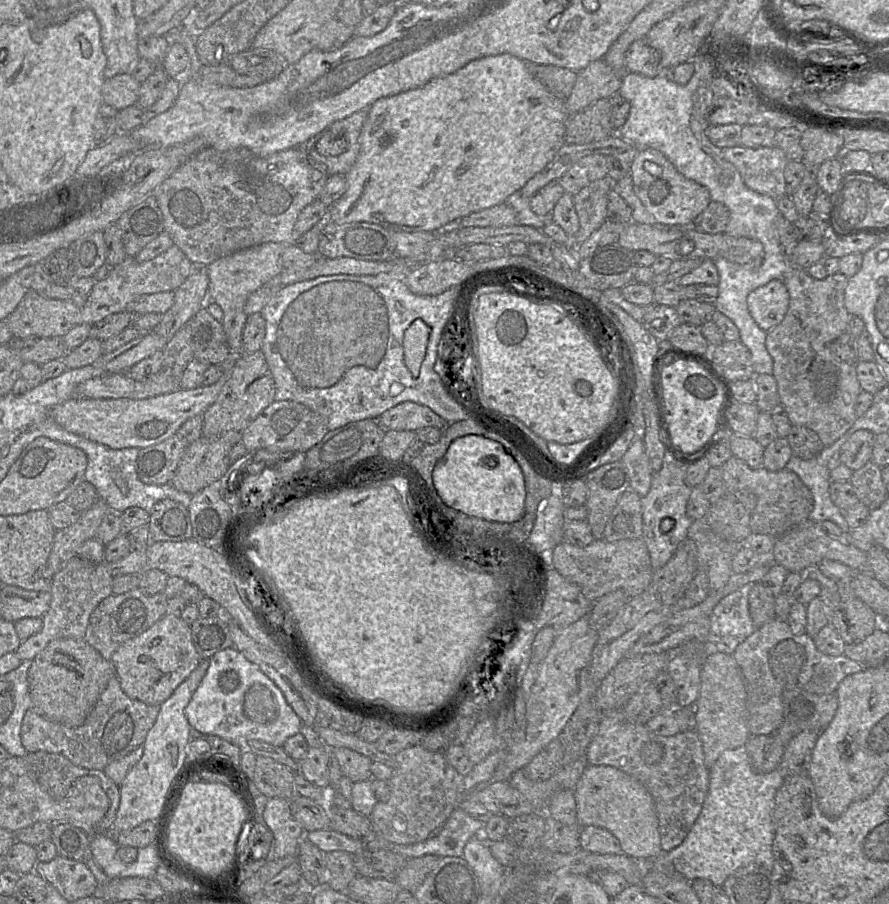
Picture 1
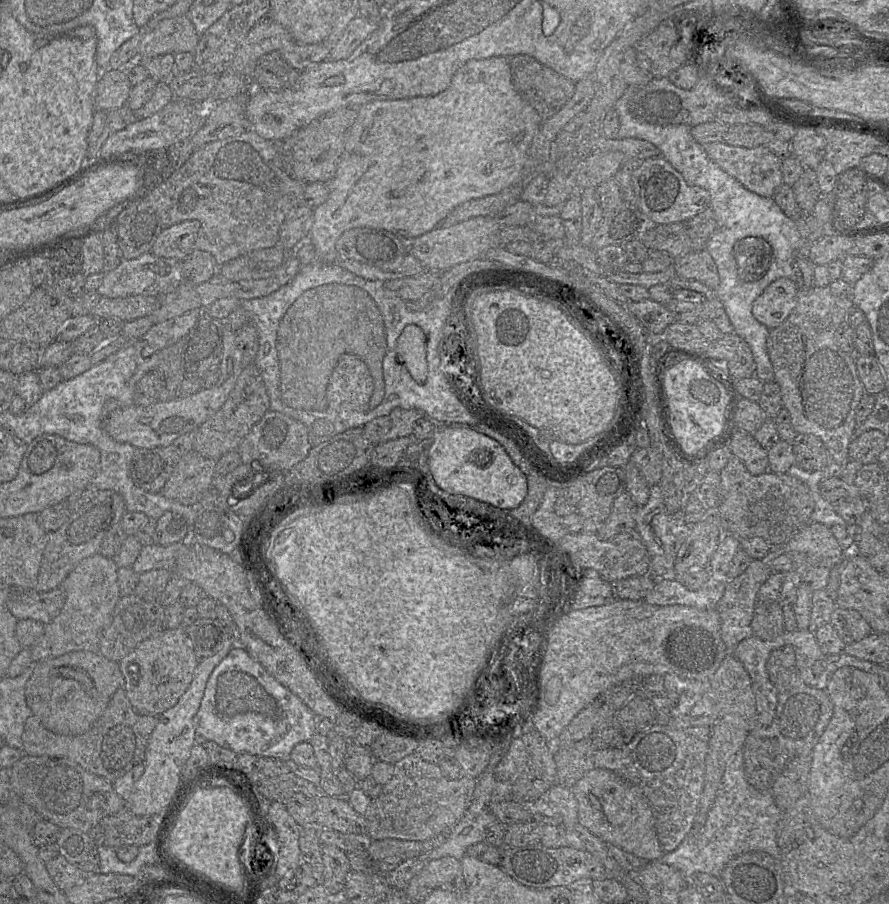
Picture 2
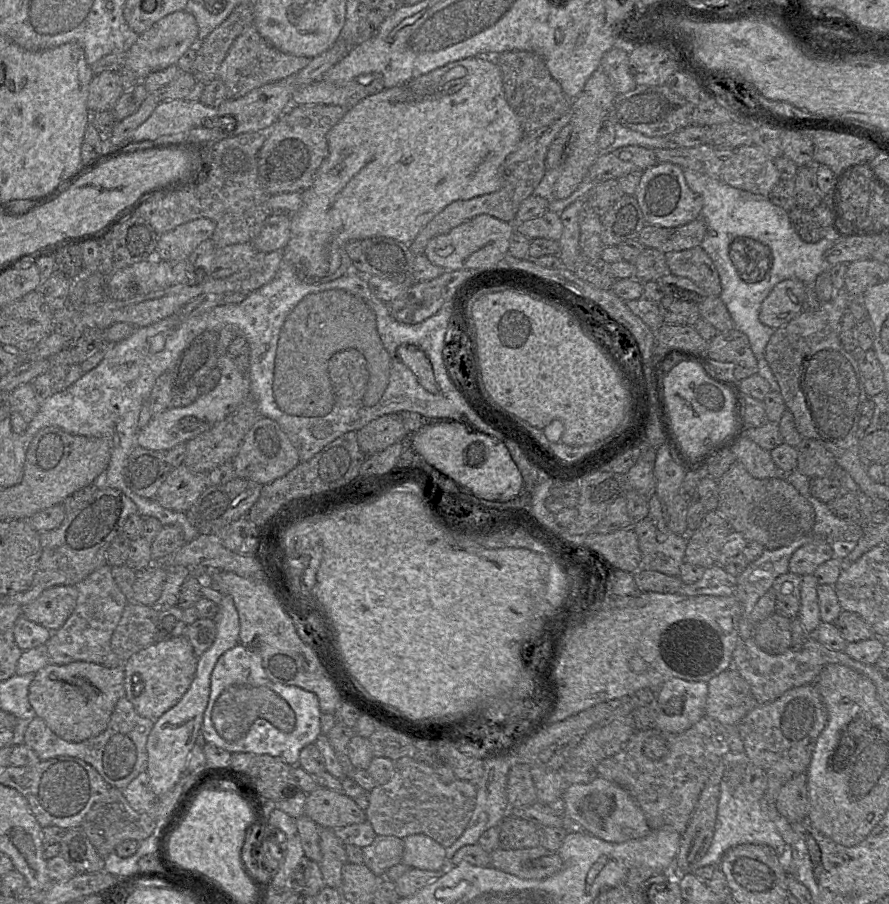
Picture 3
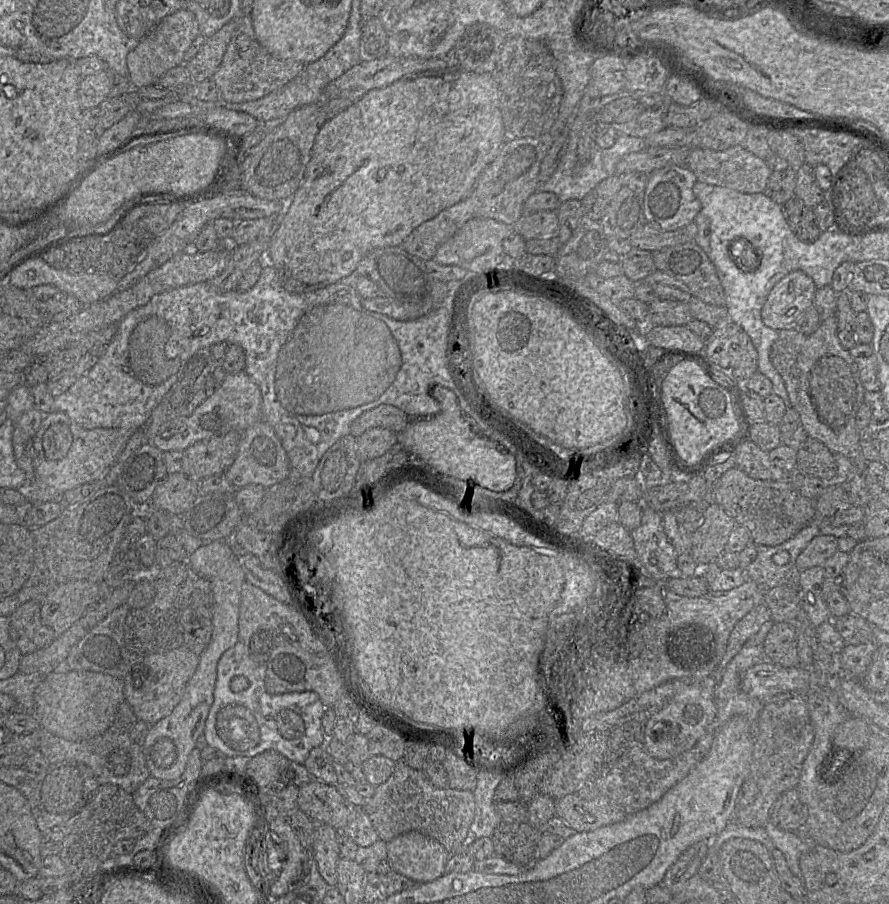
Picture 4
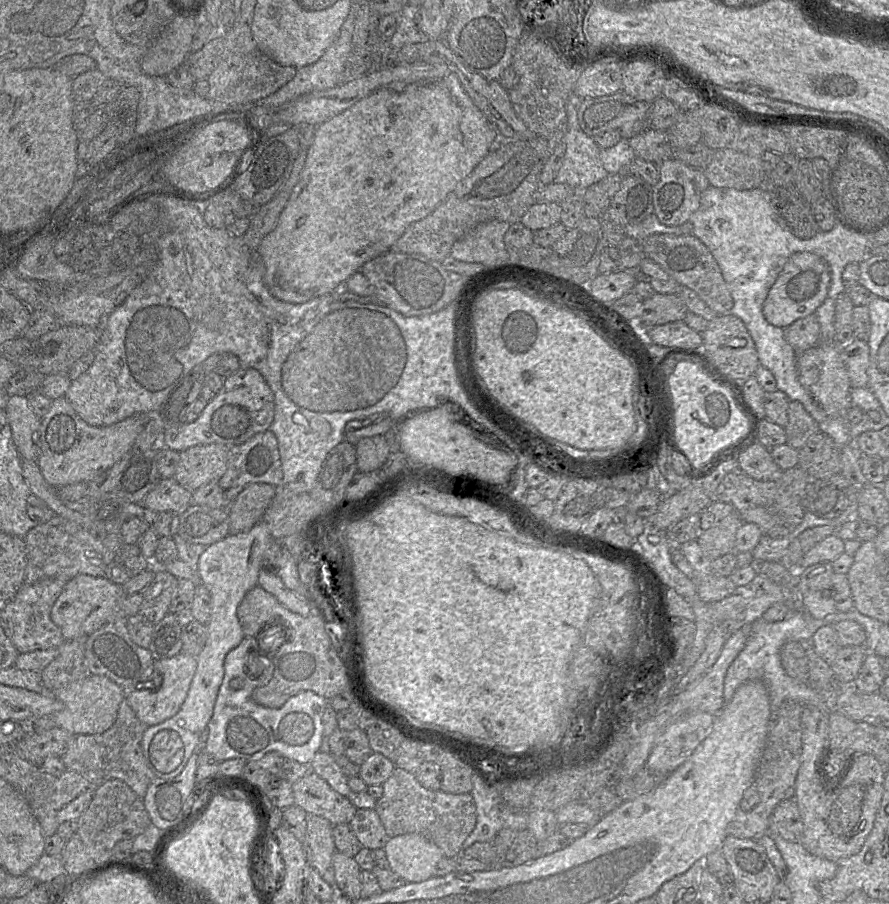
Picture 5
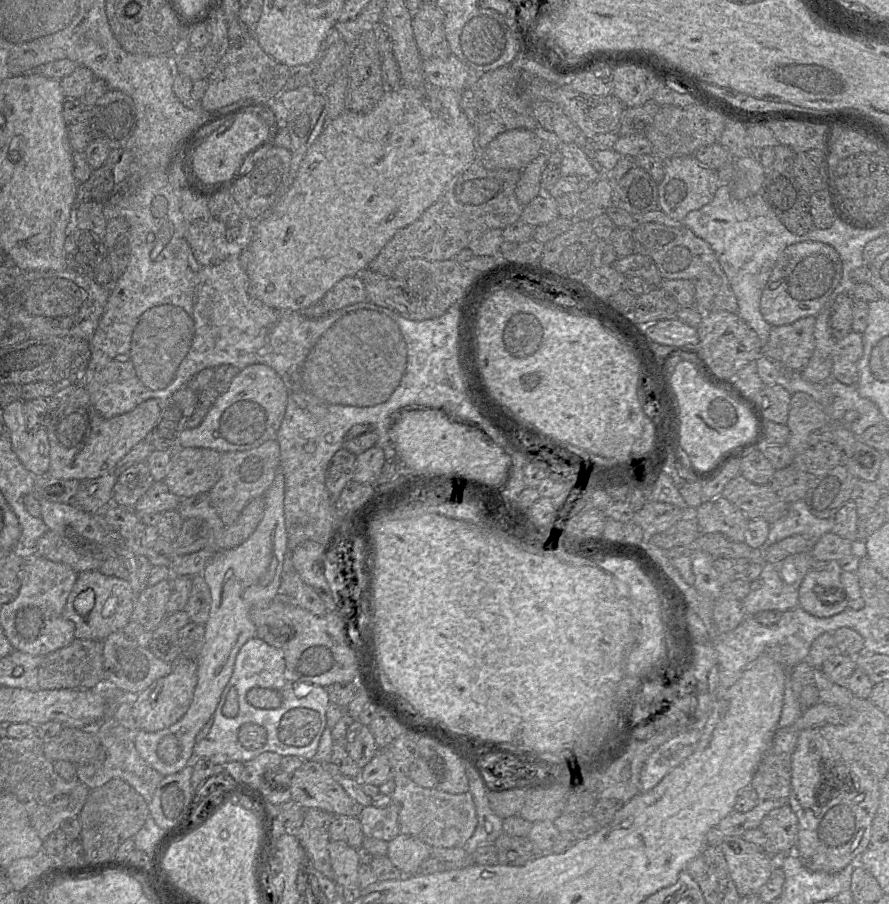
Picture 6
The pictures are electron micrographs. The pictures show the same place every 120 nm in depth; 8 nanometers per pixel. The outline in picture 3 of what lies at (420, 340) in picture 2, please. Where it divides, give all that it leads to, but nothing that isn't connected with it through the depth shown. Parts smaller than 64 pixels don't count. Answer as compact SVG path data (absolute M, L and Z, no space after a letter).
M402 344L397 348L397 357L415 374L421 386L432 394L439 393L432 364L427 355L413 344Z

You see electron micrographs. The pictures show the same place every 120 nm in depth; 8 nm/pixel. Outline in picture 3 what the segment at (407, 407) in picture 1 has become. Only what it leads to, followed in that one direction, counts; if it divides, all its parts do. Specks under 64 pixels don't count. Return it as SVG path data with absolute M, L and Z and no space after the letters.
M383 415L357 431L357 440L366 456L380 452L397 442L407 442L408 431L399 415Z

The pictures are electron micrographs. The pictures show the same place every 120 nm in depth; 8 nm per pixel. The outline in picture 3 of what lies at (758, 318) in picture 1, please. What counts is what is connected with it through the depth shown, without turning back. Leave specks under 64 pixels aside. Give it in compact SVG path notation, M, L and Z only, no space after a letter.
M797 279L777 283L760 307L759 319L773 329L785 326L803 311L806 284Z

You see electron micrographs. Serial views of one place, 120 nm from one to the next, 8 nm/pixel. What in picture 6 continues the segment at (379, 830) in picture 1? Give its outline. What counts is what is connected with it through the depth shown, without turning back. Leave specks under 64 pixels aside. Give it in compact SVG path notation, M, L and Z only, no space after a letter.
M393 773L395 789L392 803L399 806L400 833L419 838L432 847L463 848L477 826L477 813L472 794L451 794L416 784L405 773Z

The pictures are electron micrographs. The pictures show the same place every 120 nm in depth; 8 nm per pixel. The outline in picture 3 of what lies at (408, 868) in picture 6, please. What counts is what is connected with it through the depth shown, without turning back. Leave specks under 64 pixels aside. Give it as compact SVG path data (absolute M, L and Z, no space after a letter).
M425 834L403 838L402 863L410 868L442 871L448 866L446 848Z

